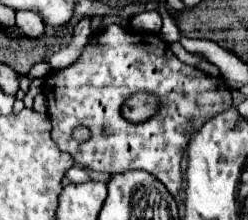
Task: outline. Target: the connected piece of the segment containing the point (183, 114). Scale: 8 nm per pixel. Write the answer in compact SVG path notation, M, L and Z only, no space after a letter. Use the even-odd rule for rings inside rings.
M109 25L103 33L95 35L91 43L83 49L81 57L69 65L67 69L53 71L43 85L43 93L47 95L47 111L53 121L53 141L61 147L61 151L69 153L75 163L81 163L85 169L93 171L105 171L105 173L125 173L131 169L143 169L151 173L155 179L159 179L167 191L175 197L181 191L181 157L183 151L187 149L191 133L195 133L201 123L217 115L223 109L231 107L231 91L227 85L221 87L219 79L213 79L199 69L181 63L169 49L169 45L155 33L139 33L139 31L125 31L121 25ZM137 91L149 91L159 95L161 99L161 109L157 115L145 123L129 123L119 115L119 109L123 101L137 93ZM77 125L85 125L91 131L91 139L85 143L77 143L73 139L73 129Z

